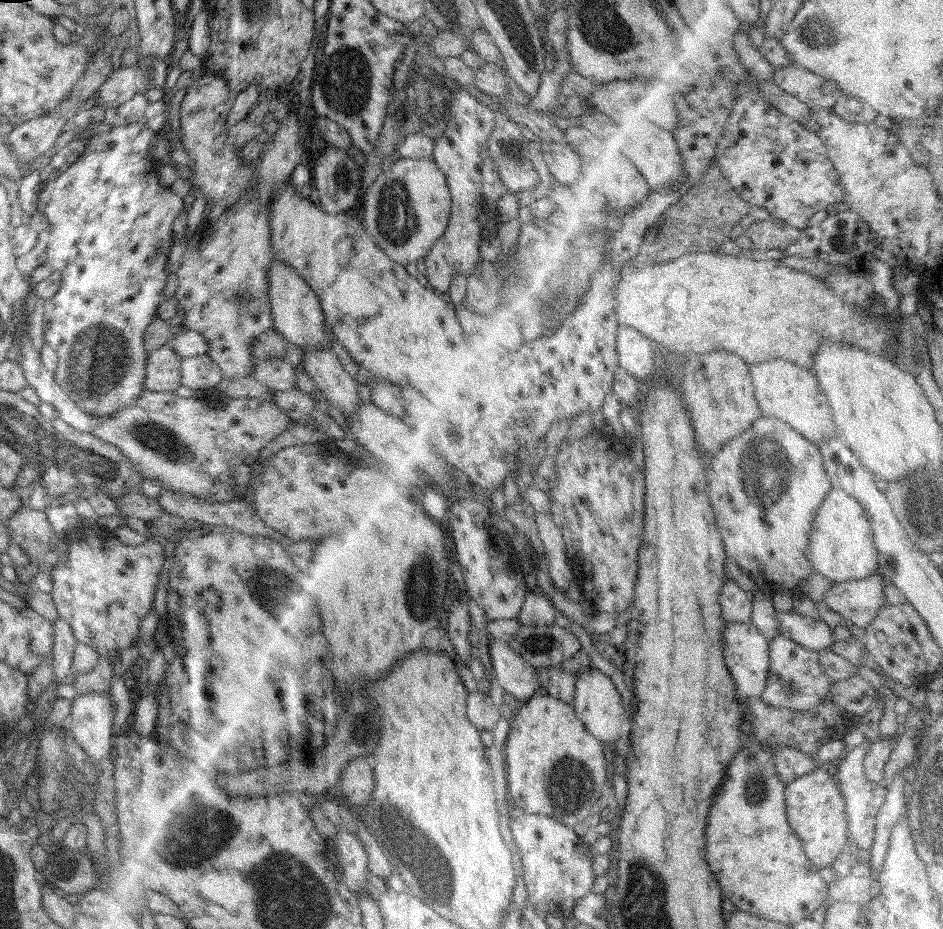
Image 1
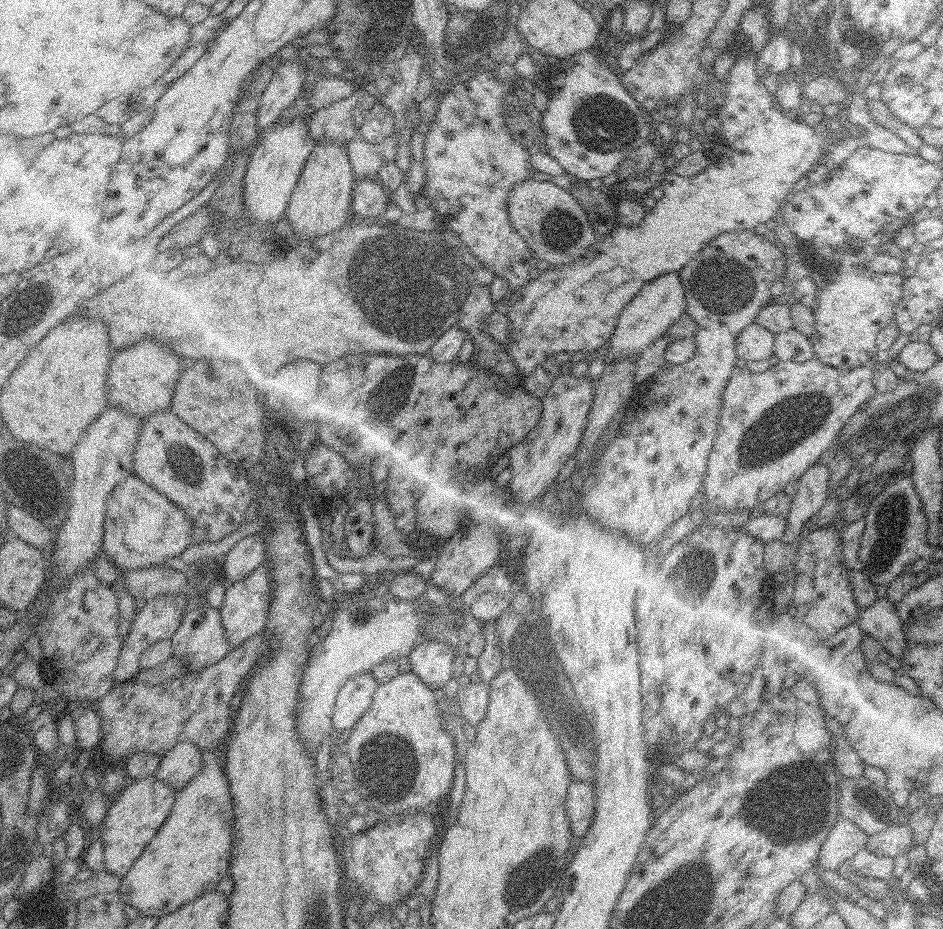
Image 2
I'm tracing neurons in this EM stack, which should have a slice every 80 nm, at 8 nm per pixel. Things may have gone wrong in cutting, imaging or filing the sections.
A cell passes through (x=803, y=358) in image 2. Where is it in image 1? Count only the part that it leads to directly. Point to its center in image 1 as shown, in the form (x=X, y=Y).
(x=162, y=378)

